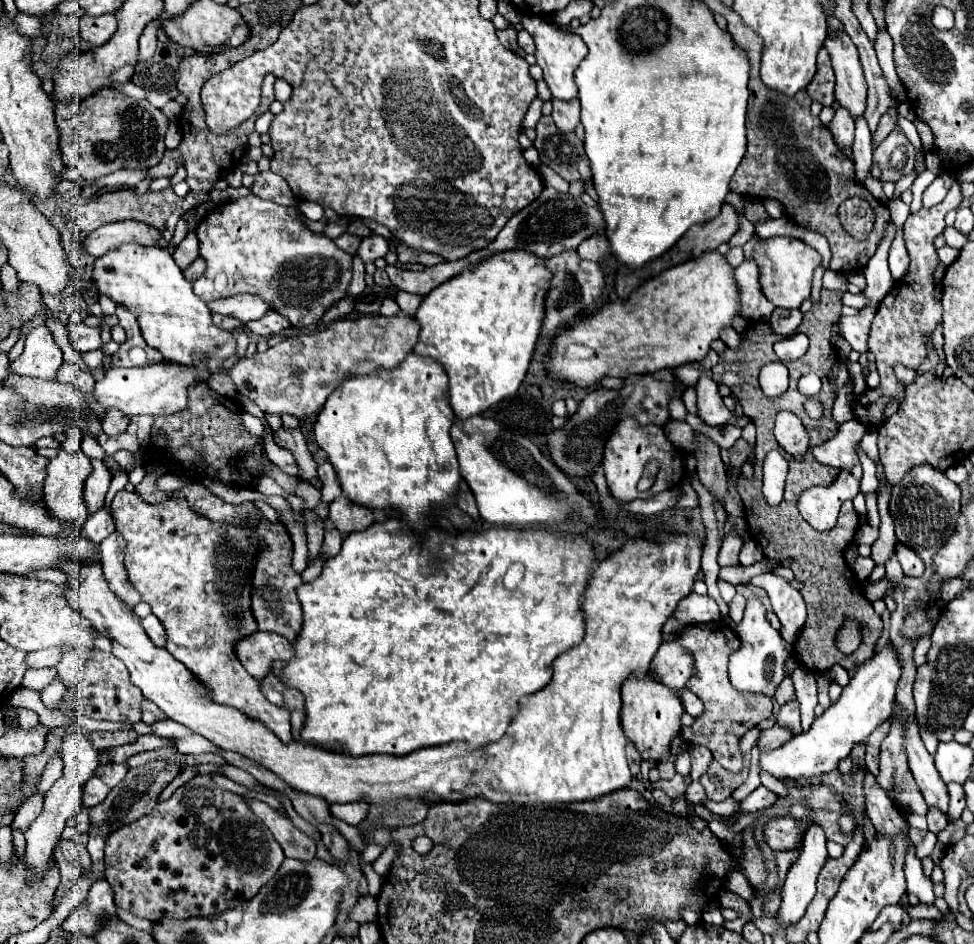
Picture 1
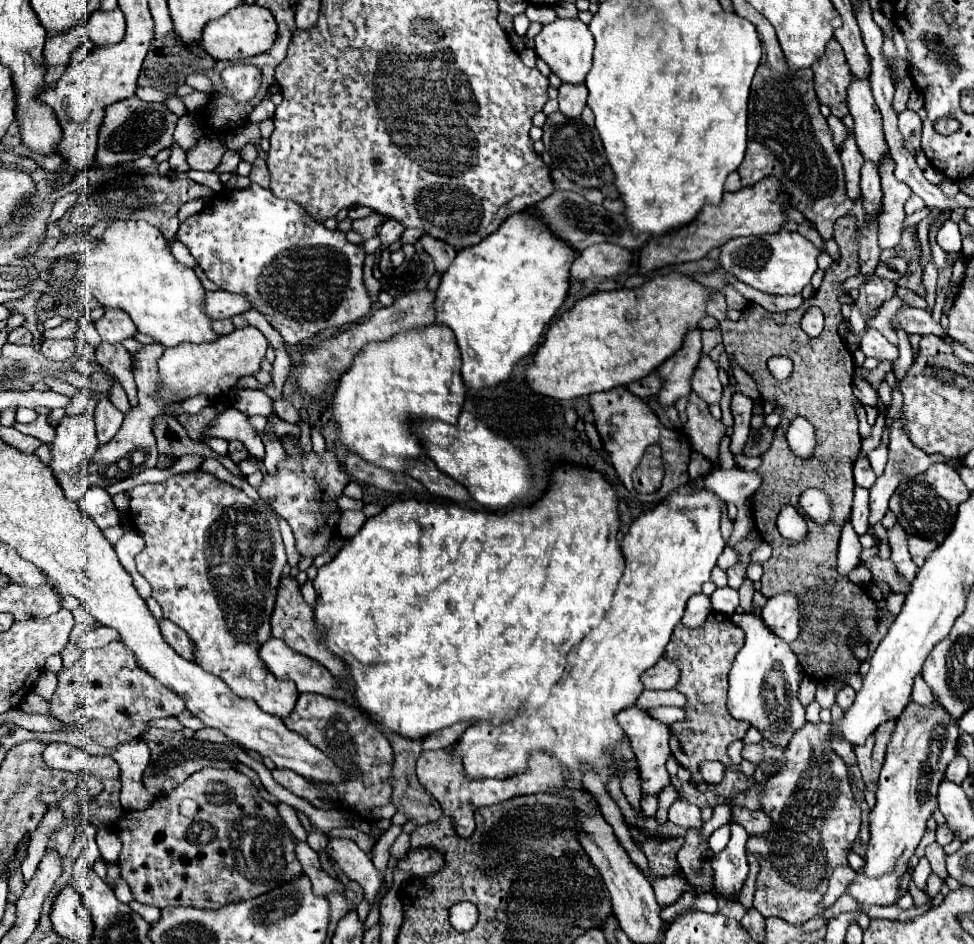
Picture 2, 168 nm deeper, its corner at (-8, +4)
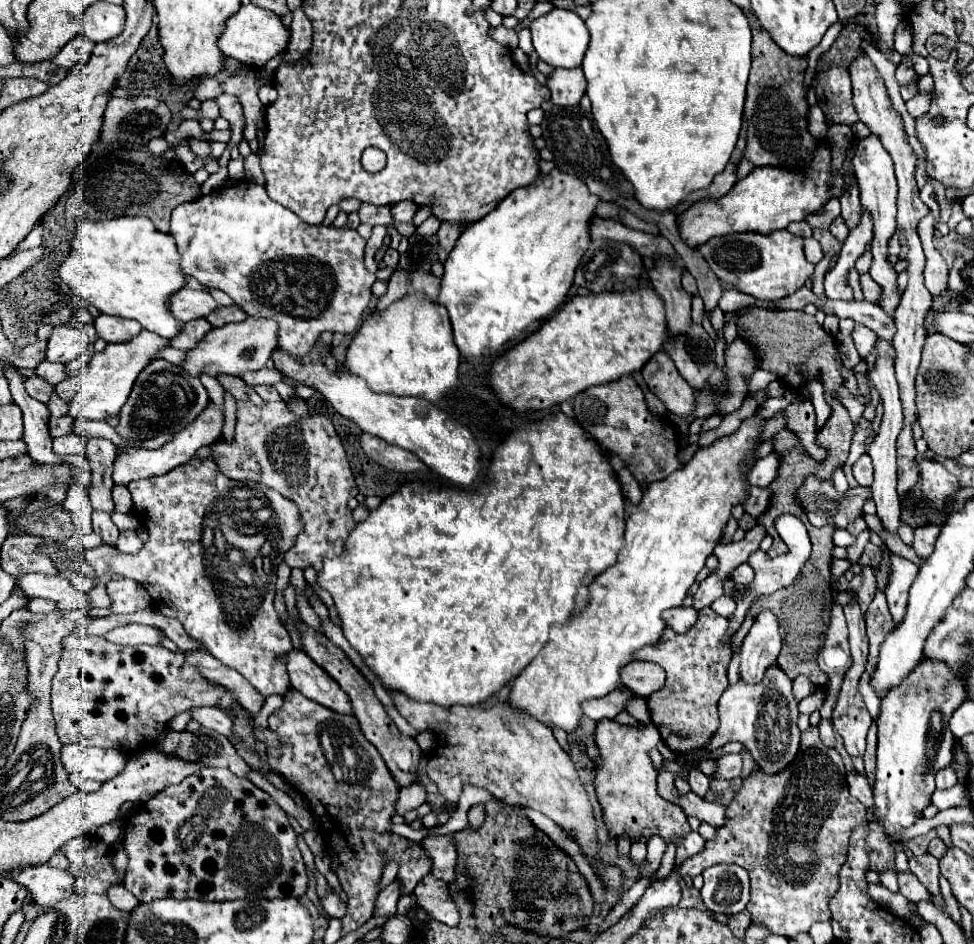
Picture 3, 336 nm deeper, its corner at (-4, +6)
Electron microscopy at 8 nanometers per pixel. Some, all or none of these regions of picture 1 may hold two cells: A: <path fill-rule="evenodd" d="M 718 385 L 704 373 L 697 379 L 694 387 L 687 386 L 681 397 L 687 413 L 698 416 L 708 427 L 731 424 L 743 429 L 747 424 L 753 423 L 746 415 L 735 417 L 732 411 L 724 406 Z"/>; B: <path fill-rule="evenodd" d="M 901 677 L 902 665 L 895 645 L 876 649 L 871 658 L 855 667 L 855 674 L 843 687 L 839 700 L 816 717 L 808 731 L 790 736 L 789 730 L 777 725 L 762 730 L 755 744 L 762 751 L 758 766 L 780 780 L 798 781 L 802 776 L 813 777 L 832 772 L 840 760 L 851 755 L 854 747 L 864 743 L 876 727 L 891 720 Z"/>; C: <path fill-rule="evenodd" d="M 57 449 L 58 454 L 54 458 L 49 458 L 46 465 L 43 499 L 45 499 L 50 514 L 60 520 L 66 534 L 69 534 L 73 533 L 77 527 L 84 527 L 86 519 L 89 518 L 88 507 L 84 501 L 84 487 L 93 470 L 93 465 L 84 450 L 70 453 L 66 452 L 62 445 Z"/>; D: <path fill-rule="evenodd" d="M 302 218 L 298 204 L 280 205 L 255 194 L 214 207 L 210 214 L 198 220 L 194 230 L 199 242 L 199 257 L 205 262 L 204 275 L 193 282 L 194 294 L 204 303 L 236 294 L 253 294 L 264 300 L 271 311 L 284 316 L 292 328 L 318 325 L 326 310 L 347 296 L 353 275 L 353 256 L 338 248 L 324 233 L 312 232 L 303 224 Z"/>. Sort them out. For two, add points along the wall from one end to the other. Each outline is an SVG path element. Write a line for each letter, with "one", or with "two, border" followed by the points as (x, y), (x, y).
A: two, border (695, 386), (696, 407), (699, 416)
B: two, border (790, 737), (778, 747), (762, 752)
C: one
D: one

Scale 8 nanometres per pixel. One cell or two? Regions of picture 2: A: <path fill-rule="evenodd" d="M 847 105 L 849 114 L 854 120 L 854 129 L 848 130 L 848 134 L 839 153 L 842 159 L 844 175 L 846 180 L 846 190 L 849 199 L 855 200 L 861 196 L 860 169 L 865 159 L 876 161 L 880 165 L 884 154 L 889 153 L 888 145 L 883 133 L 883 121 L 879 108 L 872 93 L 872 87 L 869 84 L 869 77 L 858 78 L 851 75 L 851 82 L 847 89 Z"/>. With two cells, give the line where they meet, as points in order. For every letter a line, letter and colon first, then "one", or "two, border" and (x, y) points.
A: two, border (854, 129), (855, 143), (864, 159)

